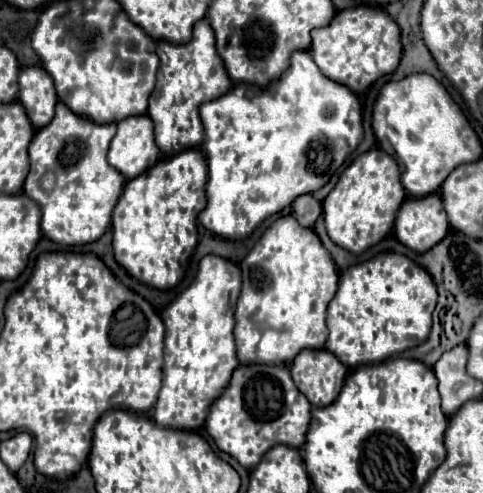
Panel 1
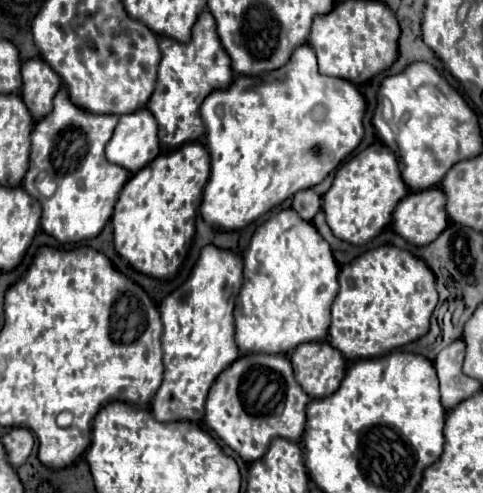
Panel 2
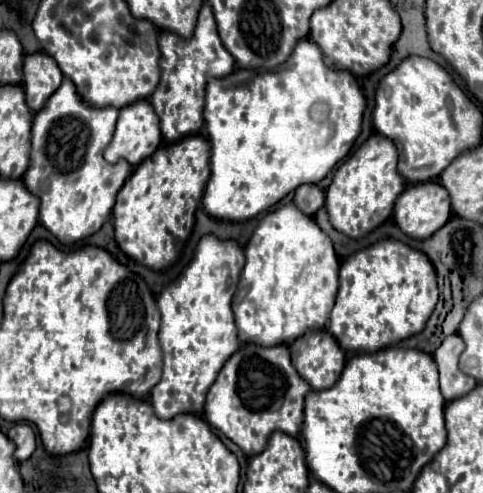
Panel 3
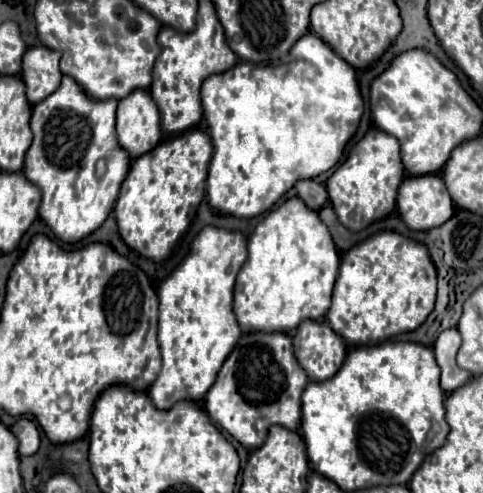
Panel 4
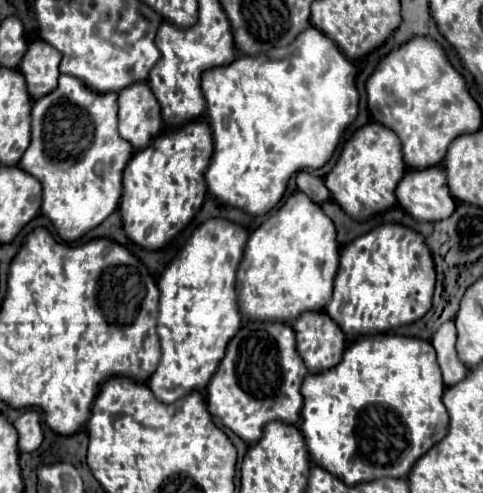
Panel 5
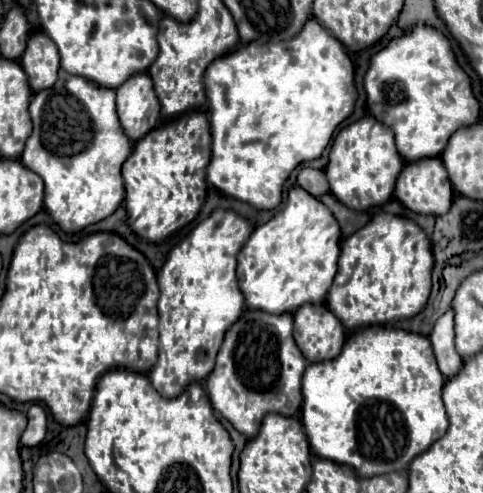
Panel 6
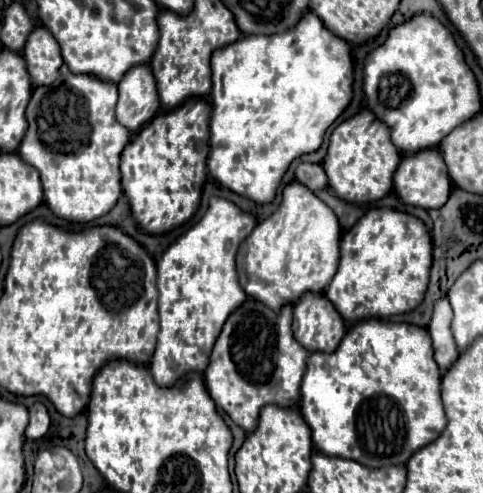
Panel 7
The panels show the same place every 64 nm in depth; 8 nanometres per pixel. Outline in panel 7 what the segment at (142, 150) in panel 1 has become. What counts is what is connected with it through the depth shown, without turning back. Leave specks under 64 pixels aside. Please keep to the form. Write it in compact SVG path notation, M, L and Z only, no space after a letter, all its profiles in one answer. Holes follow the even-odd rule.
M148 64L132 66L118 82L118 92L116 118L128 130L140 130L160 112L160 96Z

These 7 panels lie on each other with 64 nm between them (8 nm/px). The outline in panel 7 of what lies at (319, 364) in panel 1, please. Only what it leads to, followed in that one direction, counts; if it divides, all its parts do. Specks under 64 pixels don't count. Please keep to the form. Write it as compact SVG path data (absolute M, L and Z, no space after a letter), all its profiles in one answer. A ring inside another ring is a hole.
M308 292L308 296L300 296L294 304L292 330L306 350L334 352L346 332L346 324L324 294Z

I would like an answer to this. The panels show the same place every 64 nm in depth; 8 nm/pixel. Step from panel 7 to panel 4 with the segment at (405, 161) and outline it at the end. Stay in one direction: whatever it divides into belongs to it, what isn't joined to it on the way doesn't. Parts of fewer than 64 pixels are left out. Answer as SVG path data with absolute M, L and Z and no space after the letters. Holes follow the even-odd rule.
M442 176L404 178L398 188L398 212L412 230L430 230L452 218L454 204Z

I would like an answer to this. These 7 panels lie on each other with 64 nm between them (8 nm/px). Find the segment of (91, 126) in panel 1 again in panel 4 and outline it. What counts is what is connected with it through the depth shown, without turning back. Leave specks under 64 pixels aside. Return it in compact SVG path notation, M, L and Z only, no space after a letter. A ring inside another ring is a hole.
M62 76L62 84L54 94L44 98L42 102L34 104L30 128L34 134L32 146L24 158L24 176L34 182L42 190L42 204L40 204L40 218L52 228L56 238L66 242L78 242L92 234L112 212L116 204L116 196L120 192L120 184L130 168L130 156L120 148L116 140L116 98L108 100L92 100L76 80L70 76ZM96 162L106 162L106 172L102 176L96 174Z

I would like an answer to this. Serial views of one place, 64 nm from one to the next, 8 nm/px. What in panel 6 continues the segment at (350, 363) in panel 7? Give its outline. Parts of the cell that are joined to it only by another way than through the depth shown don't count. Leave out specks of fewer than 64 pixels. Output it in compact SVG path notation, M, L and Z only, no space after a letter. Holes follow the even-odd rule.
M364 326L354 330L346 342L344 348L340 352L340 356L336 356L336 360L328 360L328 364L308 364L304 378L302 378L302 408L300 408L300 418L310 442L310 448L314 450L316 456L320 458L328 458L334 460L338 464L348 464L352 466L360 476L376 476L376 474L388 474L388 472L404 472L408 468L408 464L422 454L432 442L436 442L438 438L444 436L446 428L448 428L448 418L446 418L446 410L442 404L442 386L444 386L444 376L438 370L434 352L432 352L432 344L426 336L422 334L414 334L402 328L392 328L392 326Z

